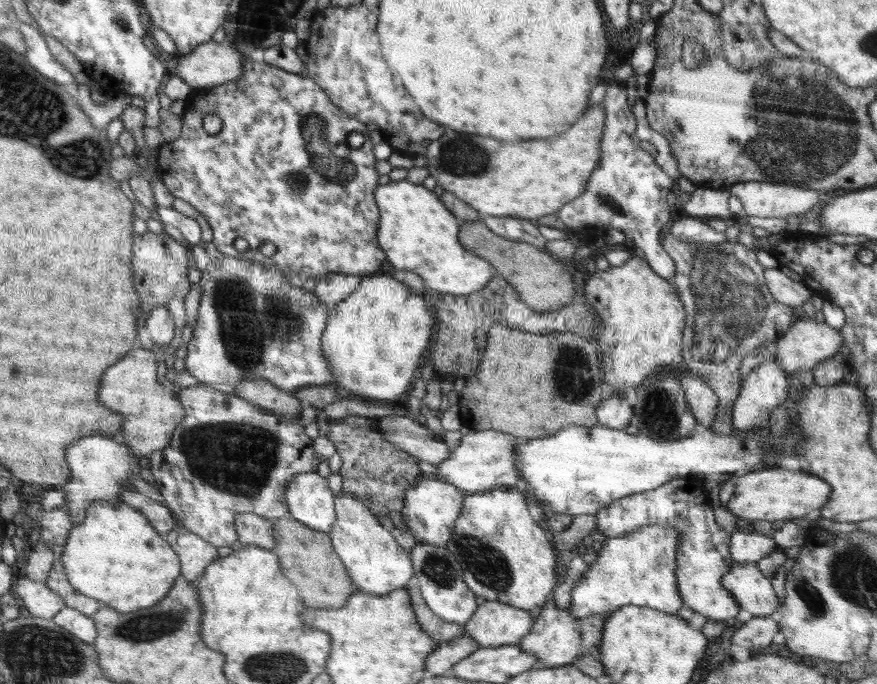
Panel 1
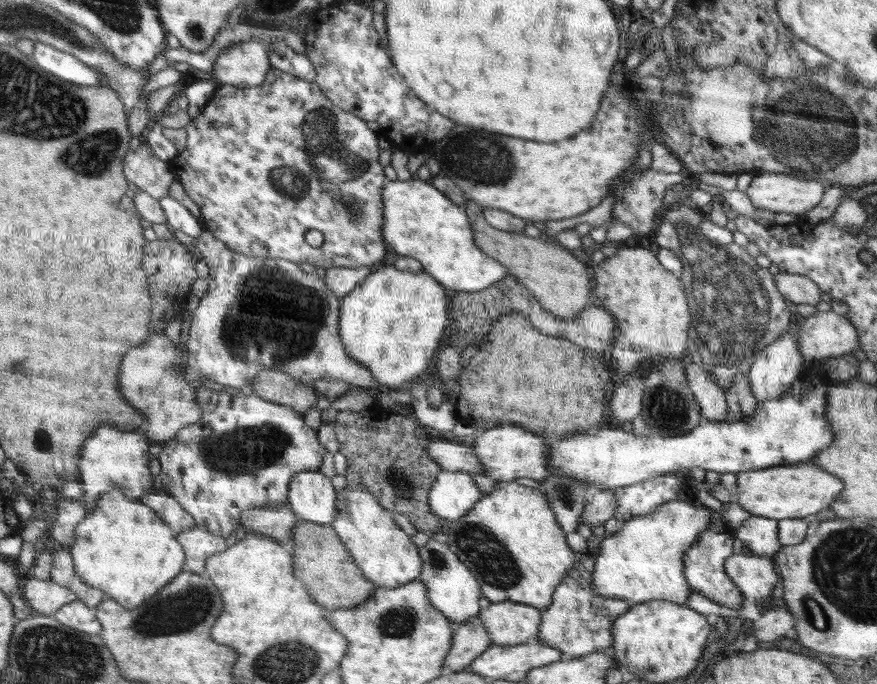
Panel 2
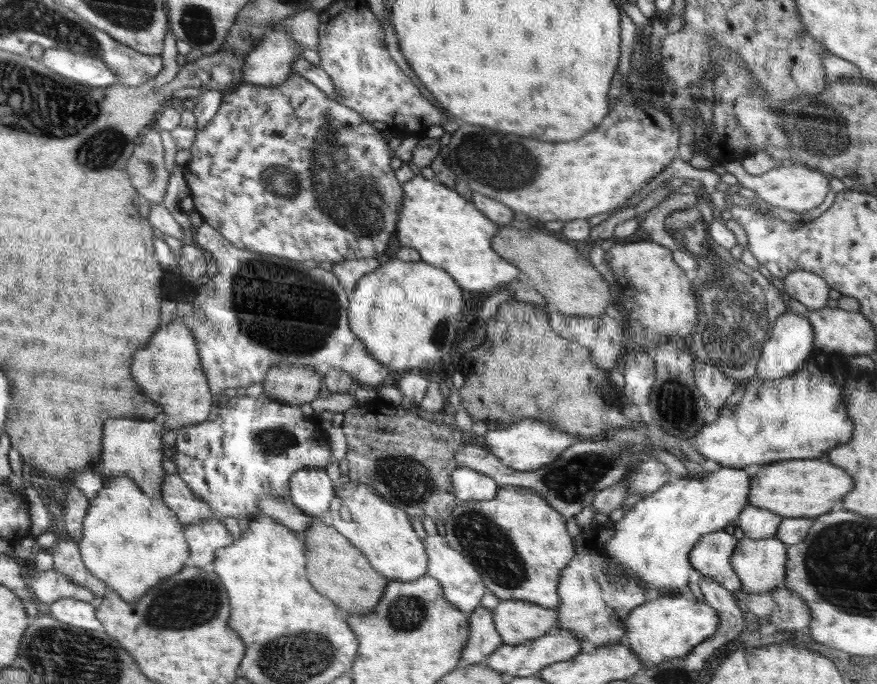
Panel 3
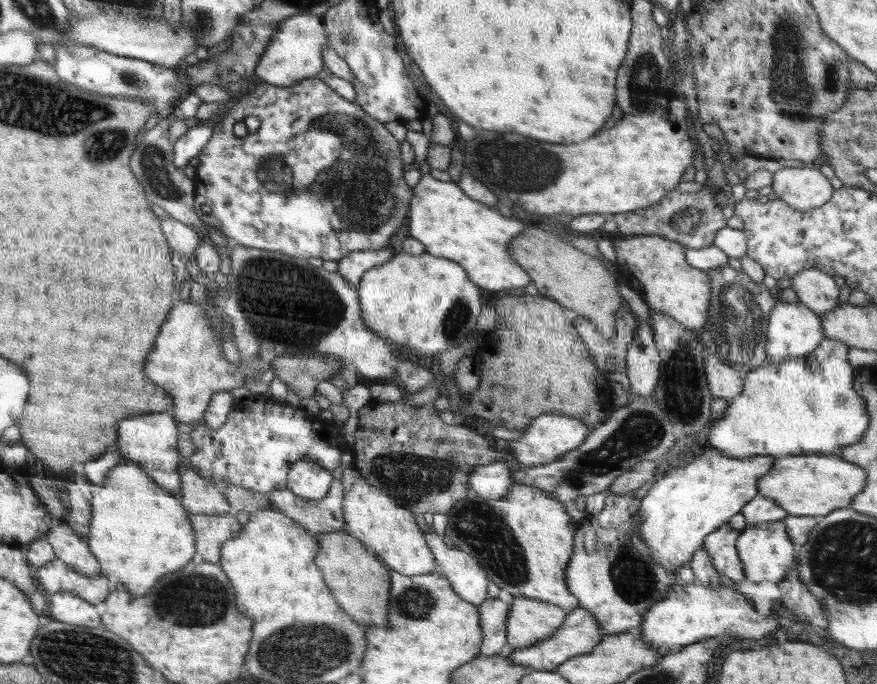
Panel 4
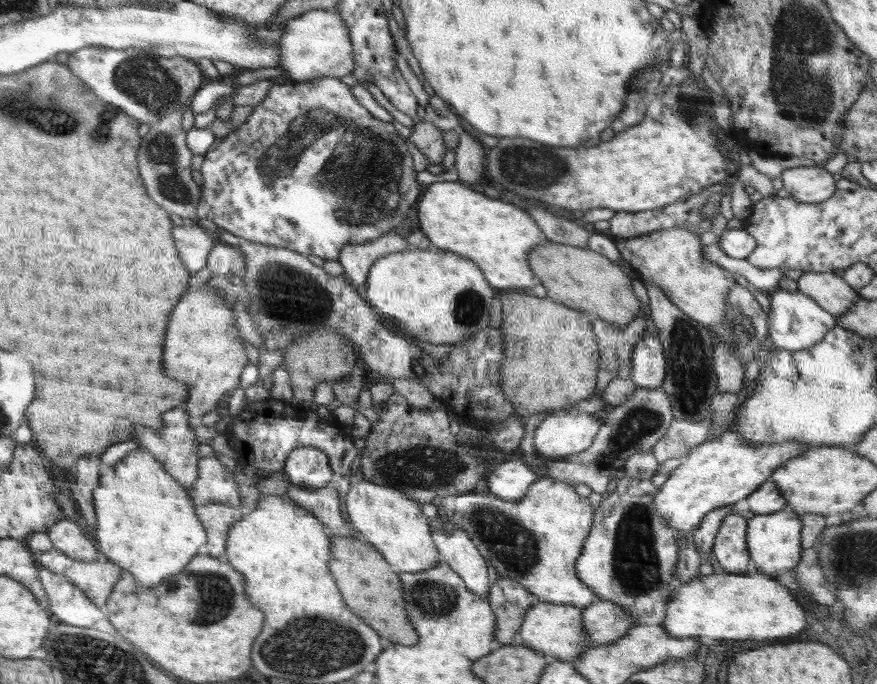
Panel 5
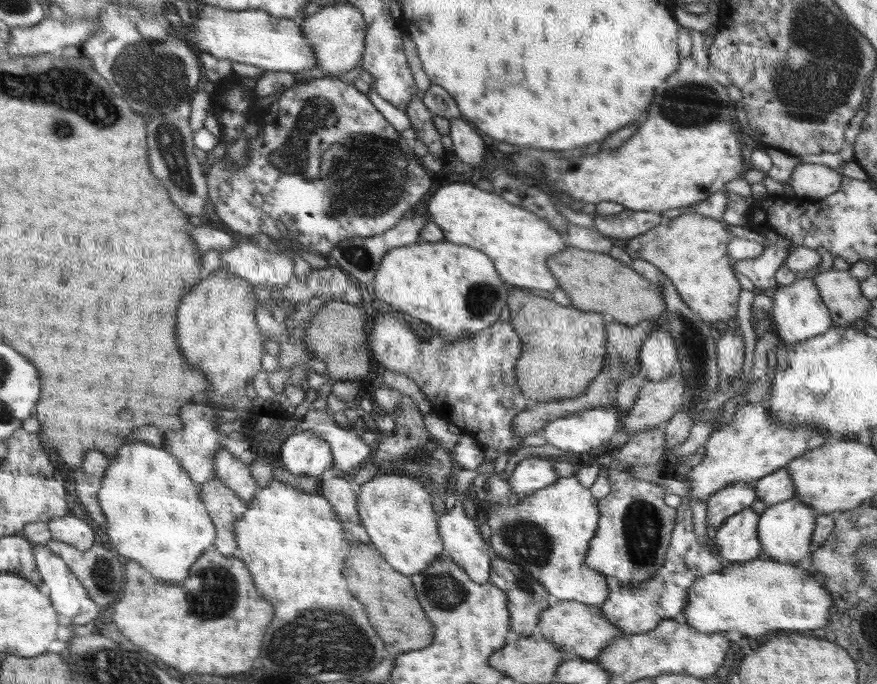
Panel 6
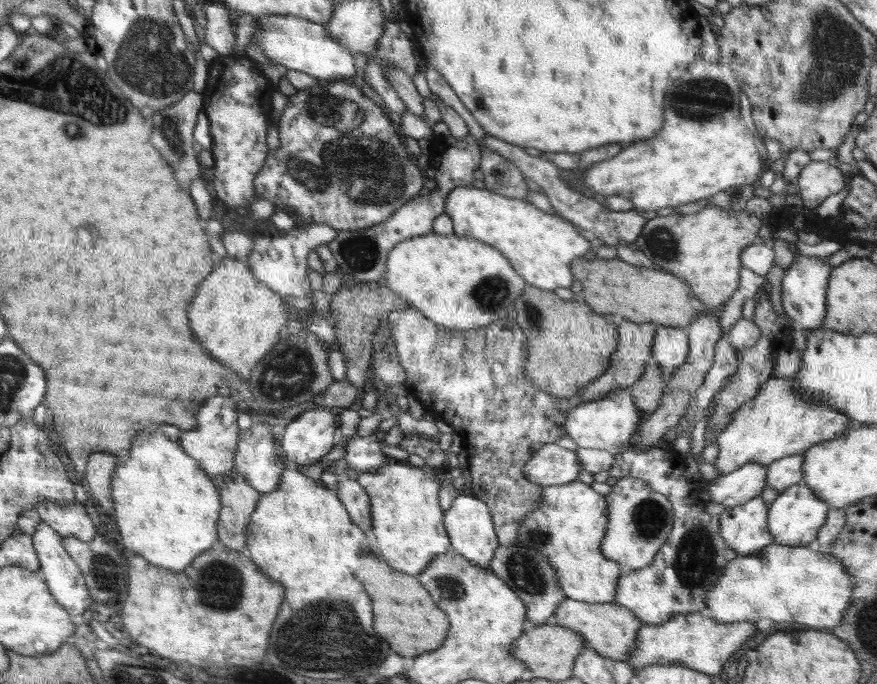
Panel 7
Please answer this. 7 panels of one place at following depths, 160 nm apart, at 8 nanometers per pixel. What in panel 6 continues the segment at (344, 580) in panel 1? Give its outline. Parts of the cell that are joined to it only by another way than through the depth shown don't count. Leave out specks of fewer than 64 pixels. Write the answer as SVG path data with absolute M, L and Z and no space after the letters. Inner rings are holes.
M352 542L350 552L348 566L344 566L344 578L348 578L352 594L356 594L356 598L368 606L368 614L372 614L372 626L376 626L376 630L380 630L380 638L392 646L388 650L398 656L402 652L420 650L432 644L433 624L425 617L410 577L386 564L383 555L380 556L376 547L370 543Z

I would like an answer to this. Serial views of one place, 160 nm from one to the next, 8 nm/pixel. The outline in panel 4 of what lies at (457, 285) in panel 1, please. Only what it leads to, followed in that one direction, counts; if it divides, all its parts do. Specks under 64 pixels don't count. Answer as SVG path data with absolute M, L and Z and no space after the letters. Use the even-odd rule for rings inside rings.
M406 125L406 142L410 142L412 150L416 151L415 160L419 164L417 171L420 173L419 181L412 187L415 196L412 197L411 213L408 230L410 237L415 238L424 245L425 252L432 256L452 259L458 262L467 271L468 278L476 286L489 291L506 290L507 288L525 287L531 282L531 275L527 273L510 255L510 242L519 236L524 230L524 224L520 220L504 218L500 212L484 206L483 202L468 195L458 183L452 181L440 181L430 175L431 168L427 165L425 152L430 145L430 136L422 133L417 125Z

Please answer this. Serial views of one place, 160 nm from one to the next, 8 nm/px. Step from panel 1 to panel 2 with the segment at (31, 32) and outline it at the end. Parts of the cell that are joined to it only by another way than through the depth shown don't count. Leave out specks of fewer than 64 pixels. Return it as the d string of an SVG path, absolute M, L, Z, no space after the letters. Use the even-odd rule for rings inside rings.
M35 41L32 58L36 58L36 62L40 62L42 70L52 72L58 78L63 78L76 85L98 85L96 71L90 69L91 66L76 58L75 55L66 54L48 43Z

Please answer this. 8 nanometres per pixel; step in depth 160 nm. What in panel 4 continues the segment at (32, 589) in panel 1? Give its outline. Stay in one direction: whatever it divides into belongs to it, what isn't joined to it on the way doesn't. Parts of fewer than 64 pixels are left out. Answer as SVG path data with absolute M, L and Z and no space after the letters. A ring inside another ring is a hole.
M56 558L37 568L37 578L40 579L45 592L50 595L59 591L71 592L79 595L80 598L87 599L93 605L110 596L109 576L100 574L98 577L90 578L86 574L72 570L67 563Z

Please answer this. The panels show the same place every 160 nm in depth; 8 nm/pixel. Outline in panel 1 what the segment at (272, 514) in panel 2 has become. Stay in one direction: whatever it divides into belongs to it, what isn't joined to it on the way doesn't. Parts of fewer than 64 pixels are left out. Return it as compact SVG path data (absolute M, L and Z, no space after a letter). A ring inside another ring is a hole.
M239 513L234 523L242 545L263 546L268 550L275 547L274 520L254 513Z

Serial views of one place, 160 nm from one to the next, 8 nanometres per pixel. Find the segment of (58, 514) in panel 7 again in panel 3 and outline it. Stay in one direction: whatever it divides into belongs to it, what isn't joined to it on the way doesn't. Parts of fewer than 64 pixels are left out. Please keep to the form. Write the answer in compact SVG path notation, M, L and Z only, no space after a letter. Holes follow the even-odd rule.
M58 539L50 551L53 556L53 569L64 574L64 577L79 583L80 586L91 590L95 594L95 599L90 603L98 608L108 588L105 582L96 579L94 574L84 566L78 543L72 539Z

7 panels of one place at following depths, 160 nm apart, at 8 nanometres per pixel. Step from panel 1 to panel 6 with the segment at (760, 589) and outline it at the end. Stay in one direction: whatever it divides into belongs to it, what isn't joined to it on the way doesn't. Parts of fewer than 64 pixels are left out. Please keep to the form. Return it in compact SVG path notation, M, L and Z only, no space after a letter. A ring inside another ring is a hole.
M797 497L766 507L759 515L757 530L762 557L796 564L806 558L806 554L811 551L809 546L817 515L811 506L804 504Z

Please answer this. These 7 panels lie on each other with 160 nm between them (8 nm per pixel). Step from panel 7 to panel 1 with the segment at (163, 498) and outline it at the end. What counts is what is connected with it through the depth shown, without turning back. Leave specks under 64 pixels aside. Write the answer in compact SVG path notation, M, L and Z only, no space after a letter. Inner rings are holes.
M93 501L86 510L82 524L72 528L63 545L59 560L63 563L63 569L75 591L118 612L132 612L134 609L159 604L160 600L171 592L174 580L180 576L179 555L172 550L170 543L140 511L122 502Z

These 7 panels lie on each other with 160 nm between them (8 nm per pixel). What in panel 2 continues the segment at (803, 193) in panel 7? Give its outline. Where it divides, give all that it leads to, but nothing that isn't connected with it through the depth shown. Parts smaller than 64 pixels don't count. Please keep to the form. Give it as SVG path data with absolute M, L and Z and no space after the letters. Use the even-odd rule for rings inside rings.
M764 172L754 176L745 193L756 208L766 208L775 213L794 213L803 217L804 213L812 210L820 202L824 189L820 182L804 180L802 176Z

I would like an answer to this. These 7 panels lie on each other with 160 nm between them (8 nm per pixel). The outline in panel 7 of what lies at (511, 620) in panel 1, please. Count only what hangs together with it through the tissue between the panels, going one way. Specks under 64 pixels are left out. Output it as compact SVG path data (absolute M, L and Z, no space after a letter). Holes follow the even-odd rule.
M566 597L553 615L556 625L579 632L587 647L593 648L600 656L619 661L627 660L629 652L636 646L639 628L644 625L631 610L614 602L590 604Z

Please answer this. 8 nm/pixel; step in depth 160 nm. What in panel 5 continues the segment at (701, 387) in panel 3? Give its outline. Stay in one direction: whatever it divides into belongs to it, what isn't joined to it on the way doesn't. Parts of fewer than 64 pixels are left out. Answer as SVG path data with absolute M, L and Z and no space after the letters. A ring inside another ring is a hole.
M718 342L718 348L714 350L714 369L718 392L743 393L746 385L744 368L734 352L721 342Z

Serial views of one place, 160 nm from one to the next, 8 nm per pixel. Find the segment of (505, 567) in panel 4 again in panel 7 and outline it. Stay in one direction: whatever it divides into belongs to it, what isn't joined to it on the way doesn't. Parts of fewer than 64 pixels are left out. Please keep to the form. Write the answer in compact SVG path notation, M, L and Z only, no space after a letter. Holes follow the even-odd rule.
M576 480L543 488L543 502L524 517L518 528L517 542L543 554L555 568L559 586L572 600L590 604L612 603L617 582L625 569L604 558L600 545L607 533L607 502L591 485Z

